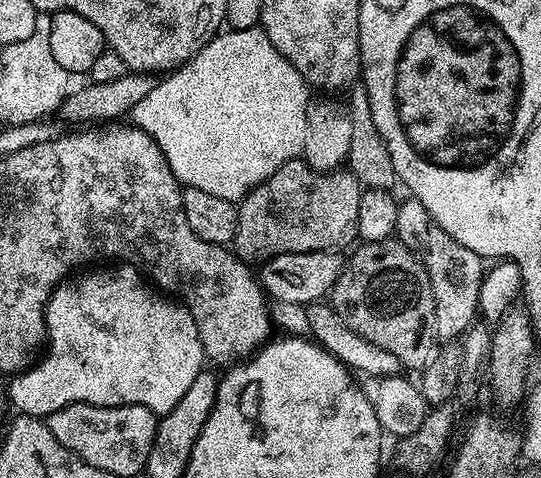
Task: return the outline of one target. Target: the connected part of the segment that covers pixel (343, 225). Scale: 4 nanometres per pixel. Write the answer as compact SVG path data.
M304 159L283 163L279 171L241 198L232 248L249 263L264 263L284 253L344 250L344 245L352 246L358 240L362 188L356 175L345 167L321 172L312 169Z

